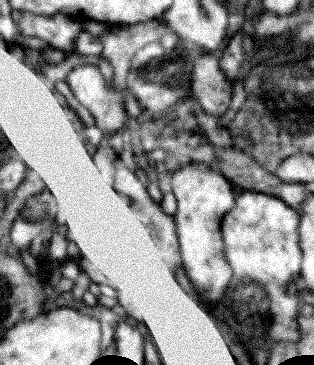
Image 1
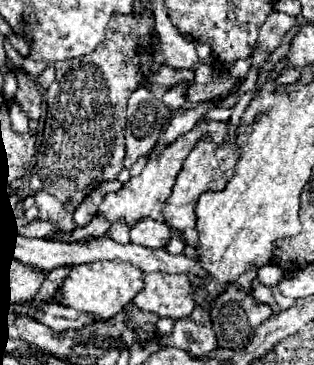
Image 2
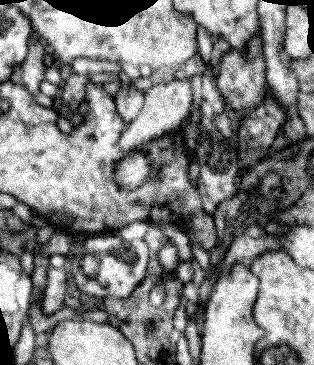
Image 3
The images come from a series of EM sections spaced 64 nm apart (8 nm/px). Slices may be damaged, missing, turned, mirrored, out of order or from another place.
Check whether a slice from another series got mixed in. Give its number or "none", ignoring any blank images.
2

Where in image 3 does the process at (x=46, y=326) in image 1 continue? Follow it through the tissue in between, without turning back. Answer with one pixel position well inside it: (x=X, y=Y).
(x=102, y=361)

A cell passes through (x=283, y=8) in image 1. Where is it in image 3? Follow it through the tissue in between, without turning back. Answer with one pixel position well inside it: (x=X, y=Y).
(x=299, y=26)

